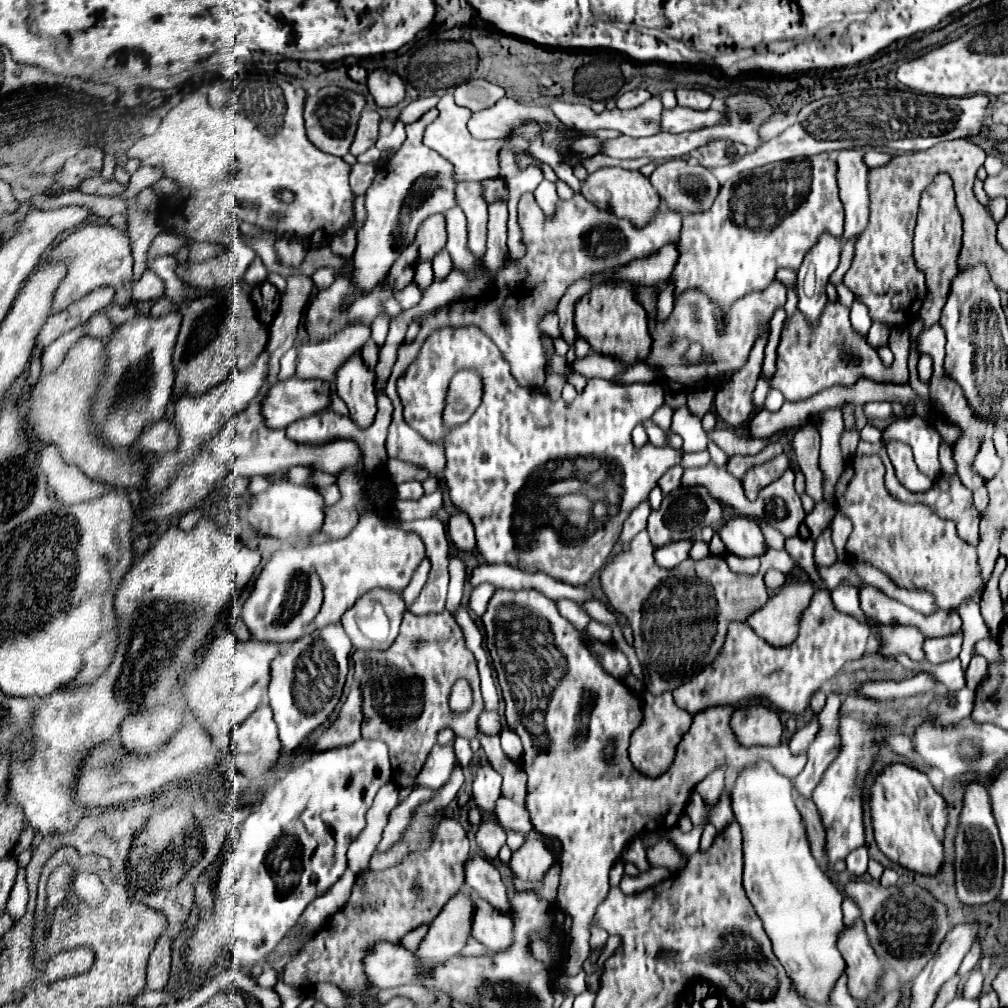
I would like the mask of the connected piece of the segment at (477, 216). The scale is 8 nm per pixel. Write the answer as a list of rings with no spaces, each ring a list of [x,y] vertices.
[[[460,182],[456,186],[458,206],[468,218],[468,246],[476,256],[484,256],[486,250],[486,220],[488,206],[482,198],[480,182]]]

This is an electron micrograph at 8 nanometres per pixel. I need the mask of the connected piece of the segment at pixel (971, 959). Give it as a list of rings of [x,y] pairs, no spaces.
[[[976,942],[976,944],[972,946],[972,950],[966,954],[966,958],[964,958],[964,962],[962,962],[962,966],[960,966],[958,974],[960,974],[960,976],[964,976],[964,974],[968,974],[968,972],[976,970],[976,966],[978,966],[978,962],[980,962],[980,960],[982,960],[982,946],[980,946],[980,942]]]

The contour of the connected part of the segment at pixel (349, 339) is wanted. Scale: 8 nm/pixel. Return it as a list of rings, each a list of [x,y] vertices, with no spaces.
[[[352,324],[324,342],[308,340],[298,348],[296,378],[334,380],[338,368],[370,338],[370,328]]]

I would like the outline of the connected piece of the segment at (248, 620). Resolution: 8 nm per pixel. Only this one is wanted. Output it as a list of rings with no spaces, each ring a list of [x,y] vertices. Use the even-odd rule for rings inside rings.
[[[360,514],[358,526],[342,540],[332,540],[328,544],[316,544],[308,548],[292,548],[278,552],[280,558],[270,558],[270,562],[262,568],[260,576],[256,578],[256,588],[252,590],[250,598],[242,608],[242,620],[248,626],[250,634],[256,640],[264,642],[292,642],[298,640],[312,630],[324,628],[328,624],[340,622],[340,616],[354,606],[354,602],[372,588],[392,588],[402,592],[404,586],[410,582],[414,570],[418,568],[420,560],[424,560],[424,542],[418,534],[398,530],[394,526],[380,526],[378,528],[378,514]],[[312,570],[316,572],[322,594],[312,594]]]

